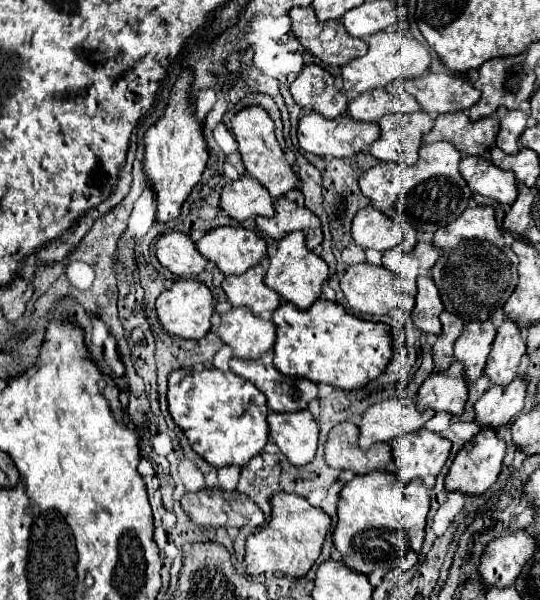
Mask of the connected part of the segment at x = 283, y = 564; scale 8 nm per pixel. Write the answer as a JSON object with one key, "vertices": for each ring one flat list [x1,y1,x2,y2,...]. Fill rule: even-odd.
{"vertices":[[274,494,270,522,246,538,246,572,250,576,260,576,266,572,282,572,292,578,302,578,314,566,320,556,326,532,330,530,330,516,308,504,306,498,296,494]]}

